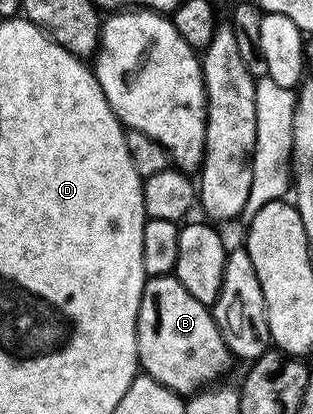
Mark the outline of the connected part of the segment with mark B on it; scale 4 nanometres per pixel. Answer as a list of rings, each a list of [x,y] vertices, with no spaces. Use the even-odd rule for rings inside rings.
[[[165,274],[159,278],[147,277],[138,309],[138,365],[141,373],[155,378],[161,386],[183,396],[197,394],[217,383],[218,378],[232,363],[230,349],[224,344],[224,336],[216,324],[211,307],[200,304],[177,278]]]

